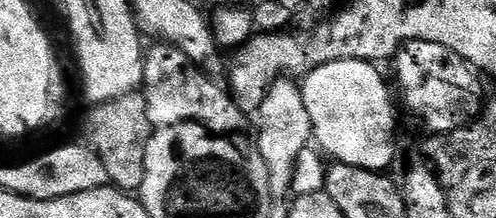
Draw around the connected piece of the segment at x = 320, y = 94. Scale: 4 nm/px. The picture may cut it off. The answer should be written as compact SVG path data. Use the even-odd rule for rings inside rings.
M363 60L328 62L304 75L300 87L303 104L307 104L307 116L311 116L312 141L333 162L385 172L397 154L397 146L393 143L393 133L397 130L397 114L393 111L393 98L389 95L389 86L377 70L380 69L374 63Z

